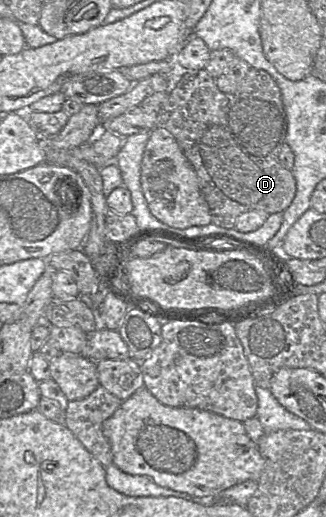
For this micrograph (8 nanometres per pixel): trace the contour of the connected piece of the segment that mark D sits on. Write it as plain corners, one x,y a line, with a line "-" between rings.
176,67
176,73
170,77
172,77
173,84
169,90
167,102
162,106
160,112
158,113
156,127
162,127
173,135
186,158
194,168
199,180
199,188
209,207
211,223
223,228
231,229
235,227
236,218
244,212
259,210
268,214
277,212
283,213
295,197
296,182
291,170
286,169
281,164
278,157
280,147
285,142
287,133
287,116
285,113
280,88
271,75
265,70
250,67
238,89
234,93
230,94
221,92
215,85
215,79
212,78
205,69
196,71
182,71

